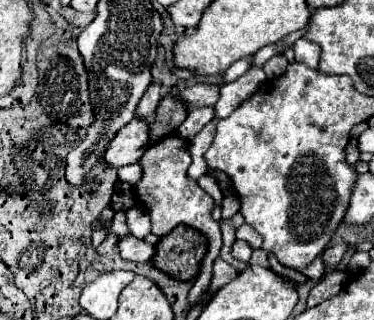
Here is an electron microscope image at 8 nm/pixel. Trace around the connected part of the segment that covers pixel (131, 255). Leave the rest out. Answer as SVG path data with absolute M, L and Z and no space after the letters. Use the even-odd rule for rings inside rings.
M133 236L119 238L119 254L125 260L133 262L151 262L153 260L153 250L155 246L147 244L145 240L137 240Z

